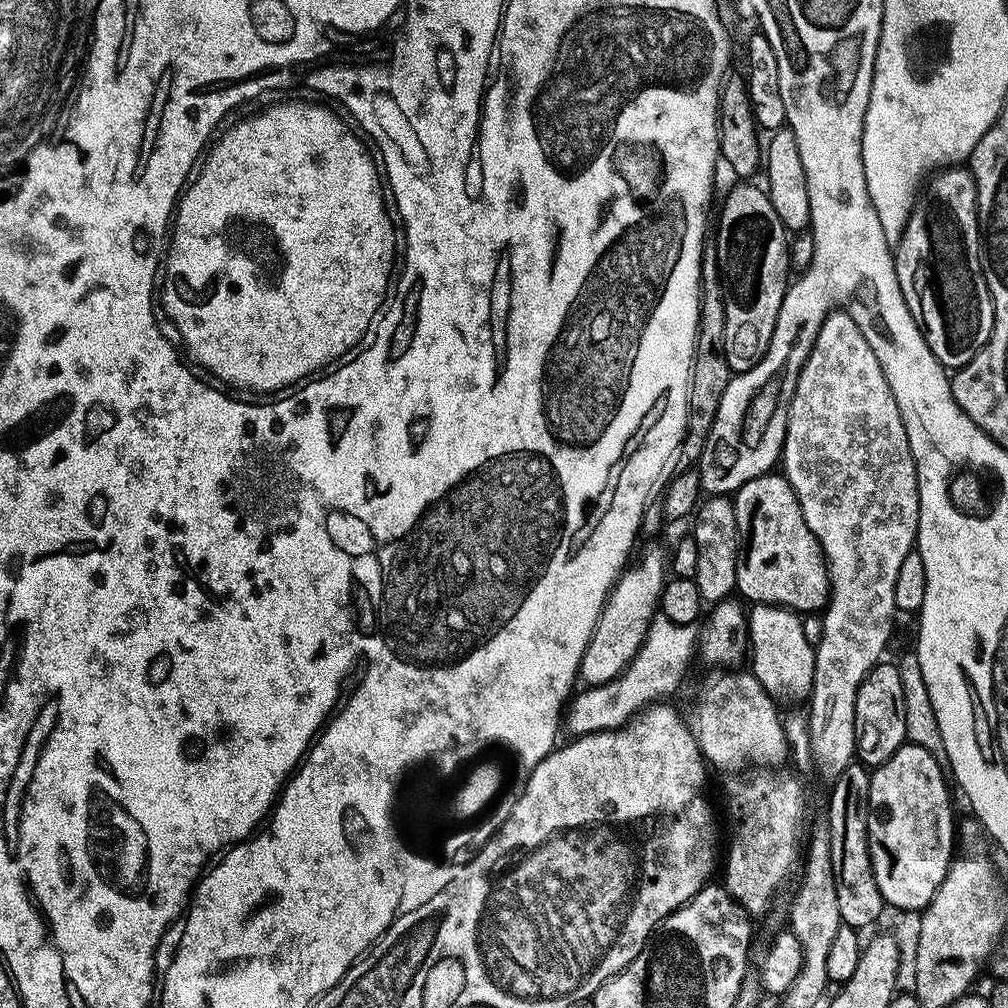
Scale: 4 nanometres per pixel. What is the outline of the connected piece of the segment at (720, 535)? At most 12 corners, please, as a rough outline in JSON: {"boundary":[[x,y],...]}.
{"boundary":[[708,496],[690,535],[704,602],[736,592],[736,507]]}

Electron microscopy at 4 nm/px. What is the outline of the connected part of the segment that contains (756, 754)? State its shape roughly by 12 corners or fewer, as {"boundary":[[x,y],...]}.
{"boundary":[[751,671],[708,676],[690,715],[709,765],[789,759]]}

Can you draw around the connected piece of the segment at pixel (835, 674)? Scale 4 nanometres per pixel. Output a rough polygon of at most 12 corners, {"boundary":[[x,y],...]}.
{"boundary":[[828,313],[782,472],[828,563],[807,701],[818,772],[856,755],[918,530],[886,374]]}

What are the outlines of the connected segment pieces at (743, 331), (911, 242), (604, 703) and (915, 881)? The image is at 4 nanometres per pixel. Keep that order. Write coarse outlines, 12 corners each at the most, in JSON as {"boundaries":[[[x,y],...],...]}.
{"boundaries":[[[763,187],[728,192],[716,228],[726,362],[767,352],[790,233]],[[945,166],[895,245],[902,298],[934,358],[982,350],[994,306],[976,183]],[[655,616],[609,684],[577,691],[573,737],[623,728],[668,698],[700,628]],[[875,765],[868,850],[885,905],[927,908],[952,865],[945,769]]]}

